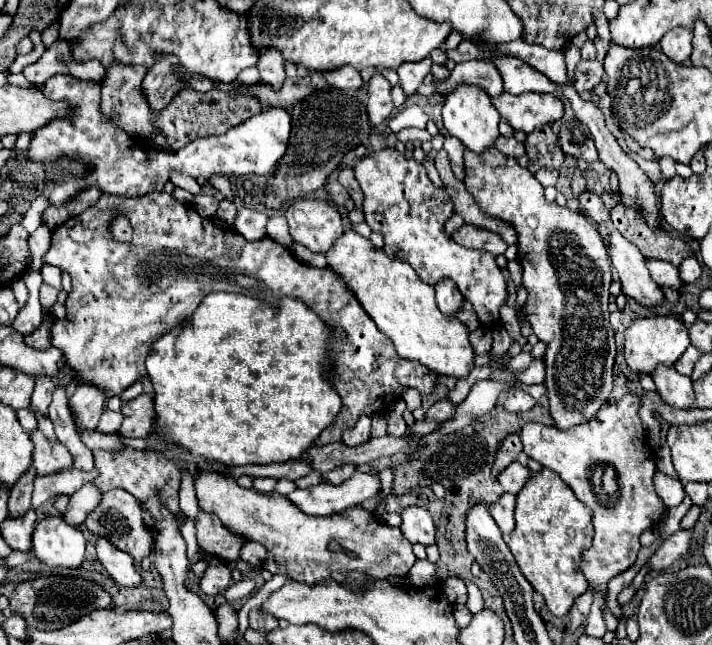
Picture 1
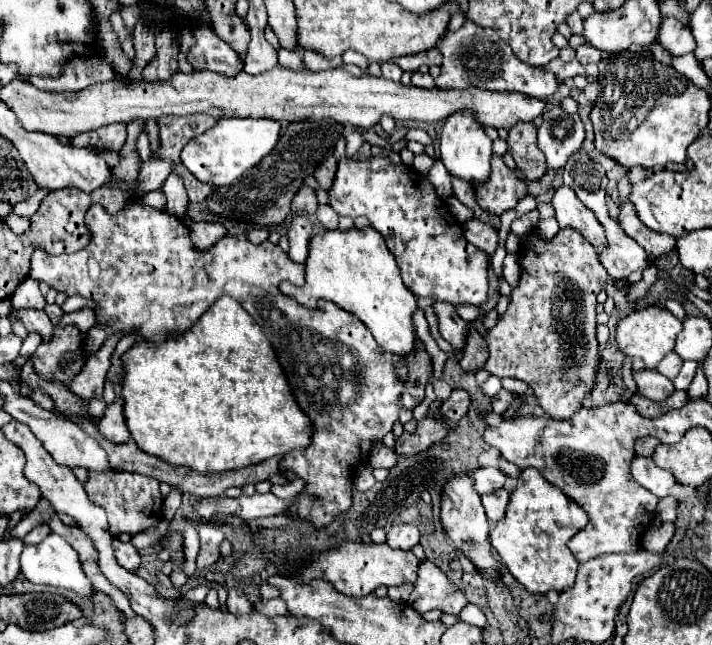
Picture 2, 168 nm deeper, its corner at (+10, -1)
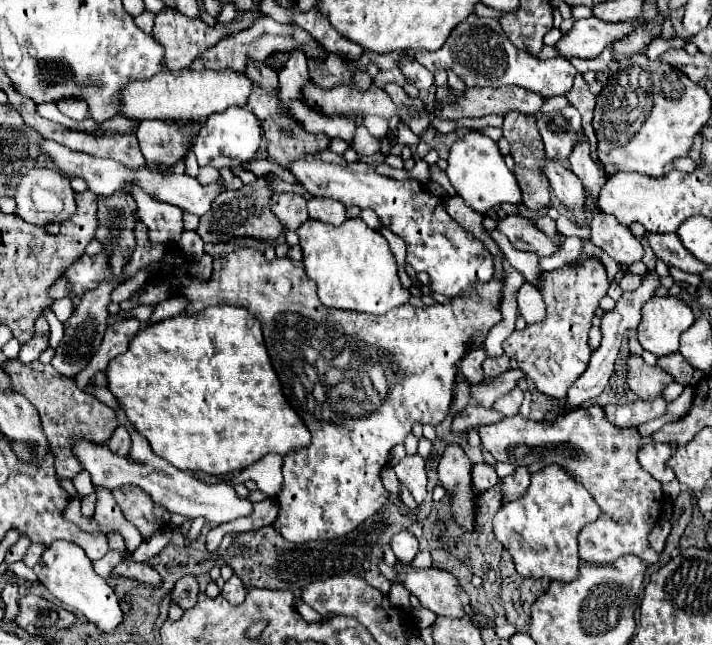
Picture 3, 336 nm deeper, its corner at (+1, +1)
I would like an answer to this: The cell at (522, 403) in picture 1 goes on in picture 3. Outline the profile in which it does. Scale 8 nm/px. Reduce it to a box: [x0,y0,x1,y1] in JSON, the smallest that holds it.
[493,387,523,417]

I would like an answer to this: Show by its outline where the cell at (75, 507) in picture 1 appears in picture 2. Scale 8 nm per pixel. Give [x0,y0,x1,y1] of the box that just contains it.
[24,523,50,545]

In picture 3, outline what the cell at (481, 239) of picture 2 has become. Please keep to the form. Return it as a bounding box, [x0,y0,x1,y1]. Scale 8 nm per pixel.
[497,215,559,257]

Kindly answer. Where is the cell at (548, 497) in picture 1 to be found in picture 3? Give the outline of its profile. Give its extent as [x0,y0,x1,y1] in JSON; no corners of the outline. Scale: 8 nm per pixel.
[493,465,599,581]

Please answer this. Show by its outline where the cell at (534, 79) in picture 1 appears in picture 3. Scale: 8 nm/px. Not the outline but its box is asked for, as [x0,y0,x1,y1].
[415,19,577,97]

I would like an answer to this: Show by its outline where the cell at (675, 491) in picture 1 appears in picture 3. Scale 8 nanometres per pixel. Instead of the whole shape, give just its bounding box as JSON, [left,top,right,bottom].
[639,443,675,483]

